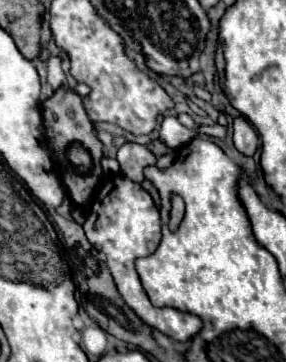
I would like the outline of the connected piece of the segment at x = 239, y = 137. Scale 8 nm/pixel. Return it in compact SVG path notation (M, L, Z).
M235 118L233 120L233 144L235 148L245 154L245 156L253 156L257 146L259 146L259 138L257 132L253 130L253 126L249 126L249 122L245 122L245 118Z

